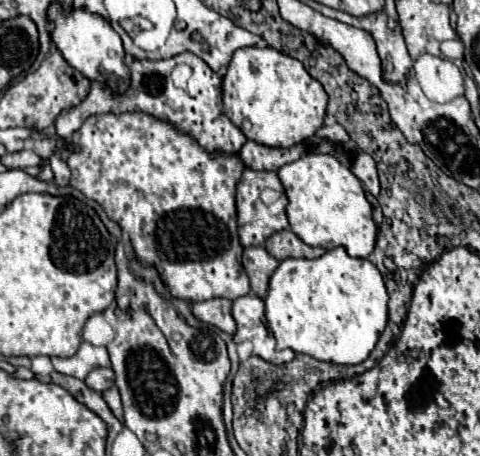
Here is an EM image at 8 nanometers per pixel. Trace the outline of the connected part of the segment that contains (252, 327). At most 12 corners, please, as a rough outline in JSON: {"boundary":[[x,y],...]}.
{"boundary":[[236,298],[236,344],[250,340],[254,354],[272,364],[294,358],[276,350],[262,298]]}

